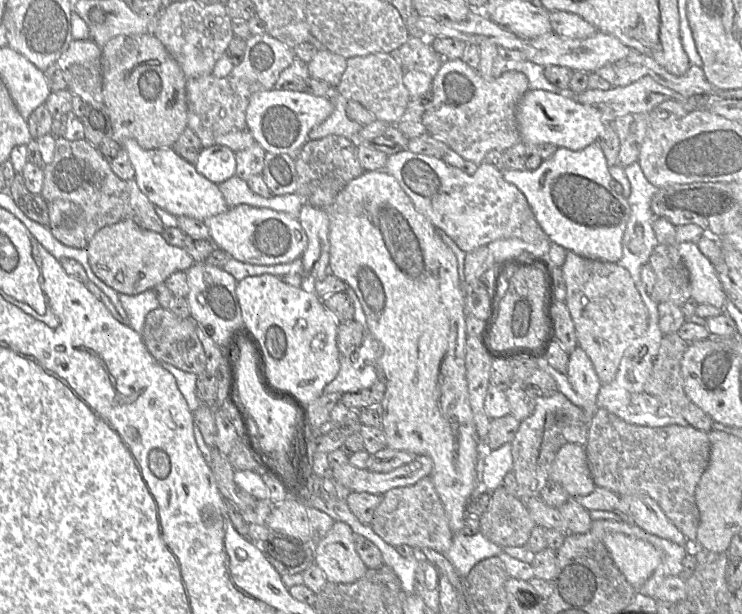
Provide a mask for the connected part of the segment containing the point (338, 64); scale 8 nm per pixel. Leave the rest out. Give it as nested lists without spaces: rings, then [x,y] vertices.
[[[329,50],[317,51],[308,63],[311,78],[325,81],[337,87],[346,69],[347,59]]]

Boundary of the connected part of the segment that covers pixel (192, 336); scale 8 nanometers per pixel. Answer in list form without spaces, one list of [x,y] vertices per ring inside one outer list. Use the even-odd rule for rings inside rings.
[[[158,307],[147,314],[141,338],[157,362],[166,362],[196,375],[206,370],[205,351],[196,332],[196,322],[191,316],[181,318],[169,309]]]

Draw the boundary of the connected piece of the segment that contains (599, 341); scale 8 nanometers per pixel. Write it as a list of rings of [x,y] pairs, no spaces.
[[[568,251],[561,270],[567,289],[564,302],[575,325],[578,346],[590,358],[601,384],[609,384],[616,377],[625,350],[634,340],[645,334],[649,325],[649,310],[630,272],[619,263],[589,259]]]

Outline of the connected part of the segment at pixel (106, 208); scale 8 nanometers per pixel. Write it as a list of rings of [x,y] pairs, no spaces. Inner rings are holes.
[[[57,137],[53,160],[43,166],[44,180],[41,196],[48,202],[65,199],[77,204],[86,218],[85,238],[89,242],[104,226],[131,220],[141,228],[162,233],[165,226],[135,179],[123,180],[111,169],[110,163],[85,138],[70,141]]]

